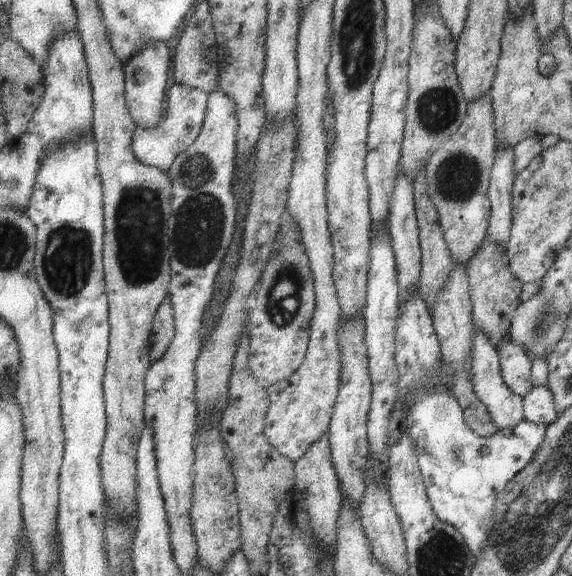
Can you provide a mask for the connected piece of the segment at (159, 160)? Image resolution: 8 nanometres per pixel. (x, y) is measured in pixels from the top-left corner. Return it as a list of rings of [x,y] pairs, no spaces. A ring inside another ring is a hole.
[[[174,83],[166,96],[167,117],[155,128],[135,126],[133,152],[142,163],[168,173],[177,157],[197,142],[206,119],[210,95],[201,89]]]

